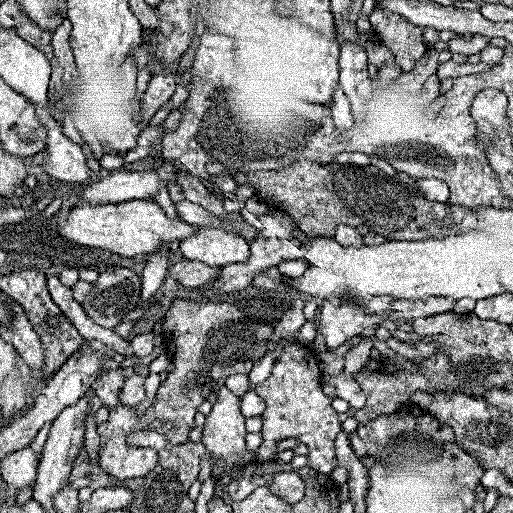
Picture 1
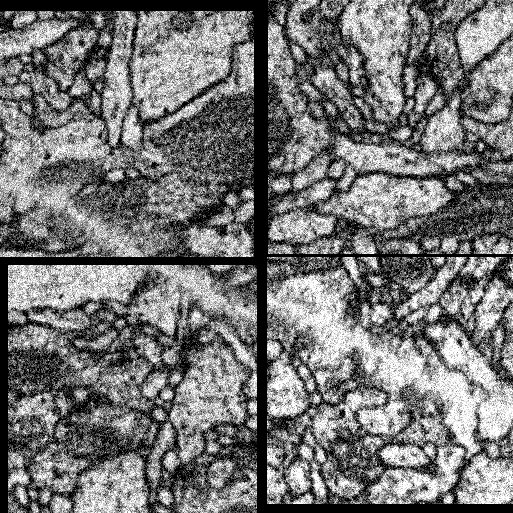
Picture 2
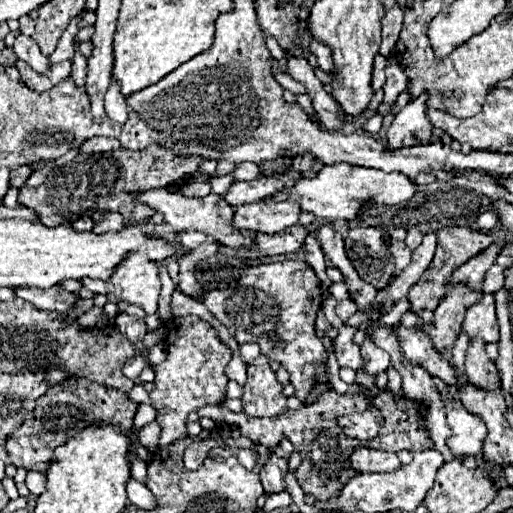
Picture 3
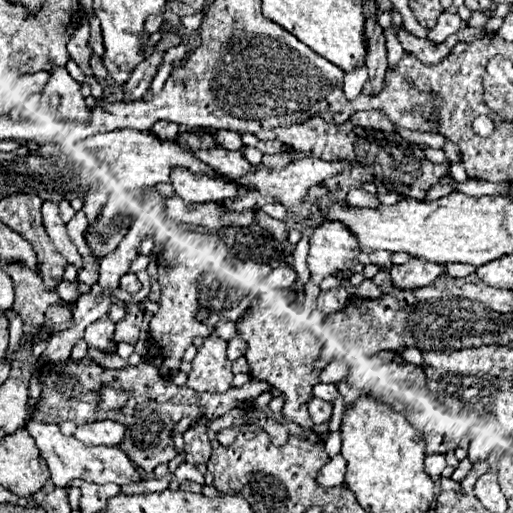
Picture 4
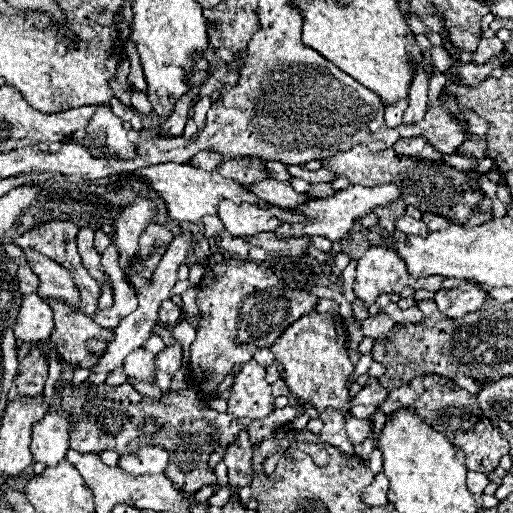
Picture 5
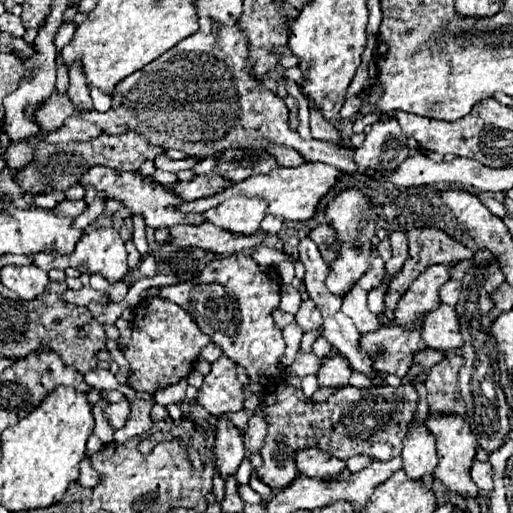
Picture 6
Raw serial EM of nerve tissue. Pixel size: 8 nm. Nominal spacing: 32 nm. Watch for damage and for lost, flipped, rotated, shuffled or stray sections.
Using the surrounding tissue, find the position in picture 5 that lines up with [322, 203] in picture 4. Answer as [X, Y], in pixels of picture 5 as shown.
[367, 231]

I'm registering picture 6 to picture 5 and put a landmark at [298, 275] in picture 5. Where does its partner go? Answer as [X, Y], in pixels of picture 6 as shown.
[184, 265]

